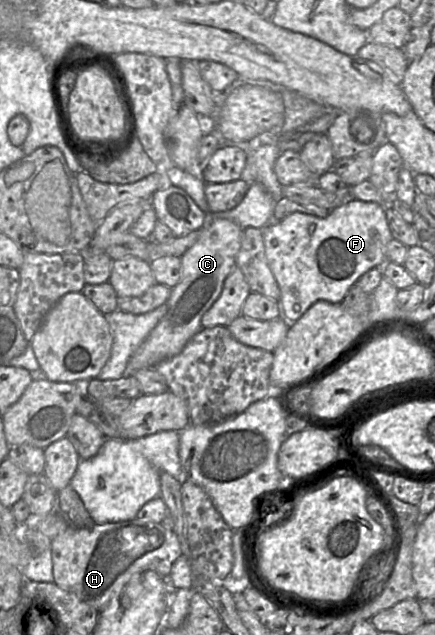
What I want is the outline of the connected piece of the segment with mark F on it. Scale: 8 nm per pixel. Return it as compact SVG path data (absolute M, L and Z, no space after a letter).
M358 199L338 206L325 218L294 212L263 229L265 257L280 290L281 316L296 322L314 303L325 300L341 303L349 289L367 271L386 264L386 247L393 238L386 219L385 206Z

